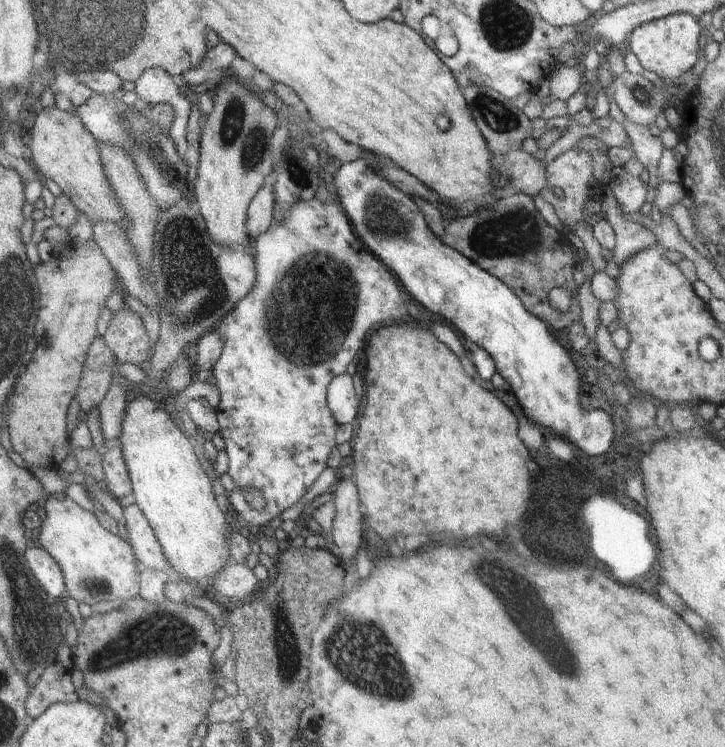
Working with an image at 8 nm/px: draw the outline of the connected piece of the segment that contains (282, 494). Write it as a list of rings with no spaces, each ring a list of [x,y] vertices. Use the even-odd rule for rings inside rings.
[[[309,198],[294,204],[286,219],[280,223],[274,223],[271,230],[260,234],[254,240],[251,249],[255,254],[256,271],[258,277],[255,281],[255,287],[236,306],[232,313],[224,318],[224,322],[218,328],[218,332],[223,337],[223,353],[219,358],[218,364],[214,367],[212,374],[216,377],[216,386],[220,392],[220,402],[215,409],[218,424],[220,426],[219,434],[225,441],[225,448],[230,459],[228,475],[232,477],[236,488],[230,494],[230,503],[236,509],[242,520],[251,528],[258,530],[264,528],[264,524],[269,524],[272,518],[276,518],[278,514],[282,514],[286,508],[290,508],[292,504],[298,503],[298,500],[309,492],[310,487],[320,474],[326,468],[330,450],[334,448],[334,434],[338,430],[335,415],[332,414],[331,407],[328,406],[327,389],[330,388],[331,382],[335,377],[346,370],[346,366],[350,364],[350,360],[356,356],[356,352],[364,346],[364,336],[368,330],[372,330],[372,326],[384,326],[384,324],[400,325],[408,316],[408,308],[406,308],[406,300],[402,298],[402,292],[398,290],[398,284],[394,282],[392,274],[362,246],[362,242],[354,236],[350,224],[348,224],[347,214],[340,210],[338,200],[321,203],[316,198]],[[248,488],[256,488],[262,496],[264,496],[264,508],[256,510],[252,508],[246,498],[244,498],[244,490]]]

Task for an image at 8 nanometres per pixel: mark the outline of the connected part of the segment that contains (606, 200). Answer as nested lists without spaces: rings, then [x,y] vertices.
[[[603,185],[600,204],[603,217],[615,235],[612,260],[619,268],[624,267],[634,254],[656,245],[655,236],[647,227],[632,222],[629,216],[623,215],[608,185]]]

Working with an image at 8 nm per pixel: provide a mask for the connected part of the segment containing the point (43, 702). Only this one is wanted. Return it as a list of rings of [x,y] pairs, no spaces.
[[[62,662],[50,664],[31,690],[27,710],[31,720],[43,716],[52,706],[59,703],[76,703],[79,700],[77,688],[72,682],[72,670]]]

